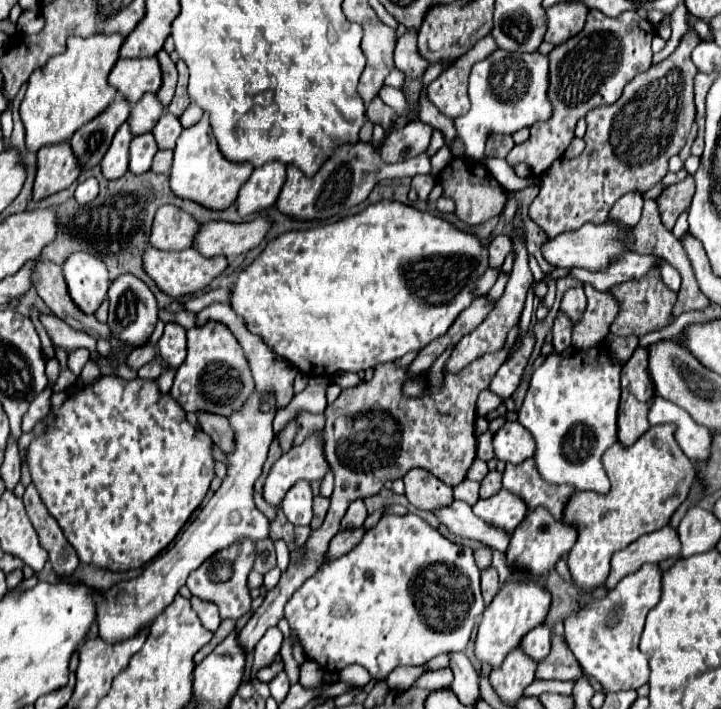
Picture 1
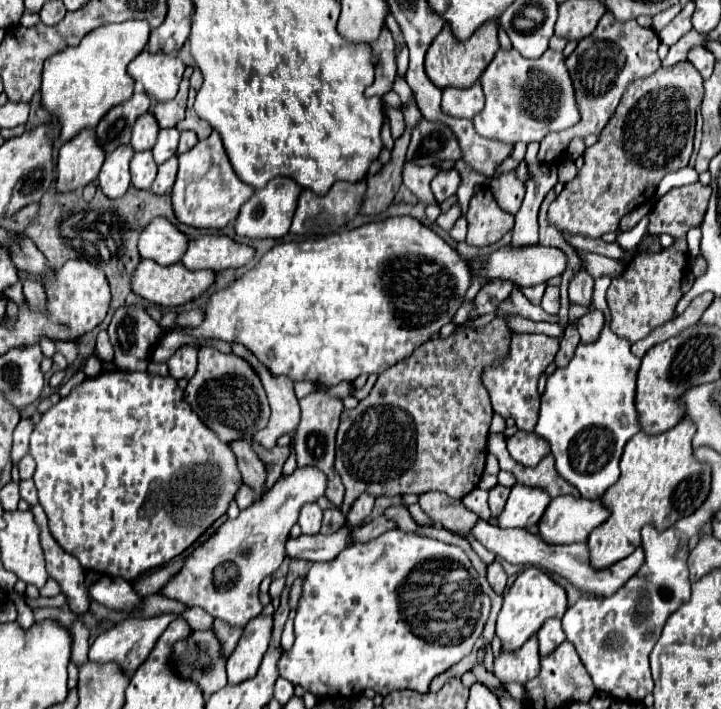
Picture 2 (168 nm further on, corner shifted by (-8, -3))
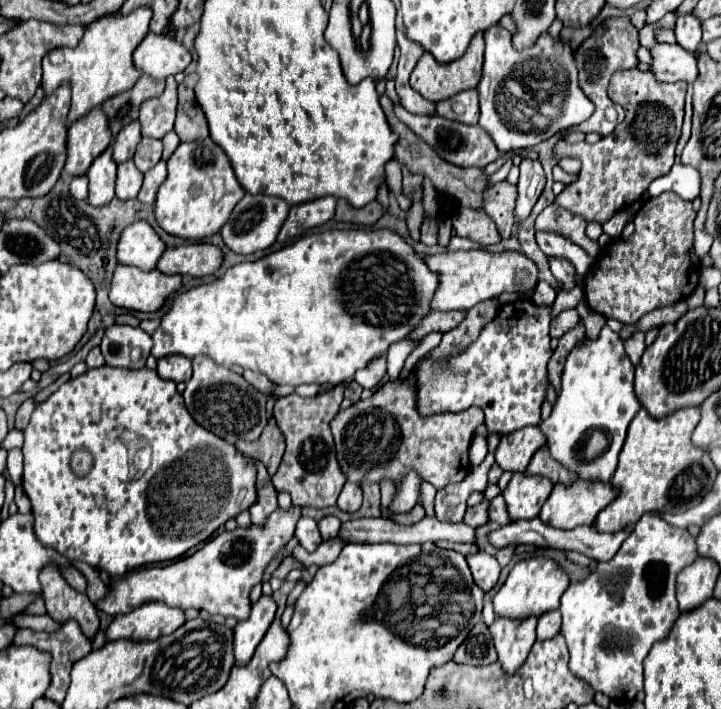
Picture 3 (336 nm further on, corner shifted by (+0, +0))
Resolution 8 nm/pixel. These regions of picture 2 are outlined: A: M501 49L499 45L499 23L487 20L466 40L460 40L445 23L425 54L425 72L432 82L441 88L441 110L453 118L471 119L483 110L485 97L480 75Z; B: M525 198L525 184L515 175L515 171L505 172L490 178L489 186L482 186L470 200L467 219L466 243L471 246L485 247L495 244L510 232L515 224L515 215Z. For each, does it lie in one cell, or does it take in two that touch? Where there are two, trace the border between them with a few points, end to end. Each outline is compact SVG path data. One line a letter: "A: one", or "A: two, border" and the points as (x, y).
A: two, border (478, 81), (474, 81), (468, 87), (448, 86), (441, 89)
B: two, border (489, 186), (495, 201), (506, 211), (510, 211), (514, 215)

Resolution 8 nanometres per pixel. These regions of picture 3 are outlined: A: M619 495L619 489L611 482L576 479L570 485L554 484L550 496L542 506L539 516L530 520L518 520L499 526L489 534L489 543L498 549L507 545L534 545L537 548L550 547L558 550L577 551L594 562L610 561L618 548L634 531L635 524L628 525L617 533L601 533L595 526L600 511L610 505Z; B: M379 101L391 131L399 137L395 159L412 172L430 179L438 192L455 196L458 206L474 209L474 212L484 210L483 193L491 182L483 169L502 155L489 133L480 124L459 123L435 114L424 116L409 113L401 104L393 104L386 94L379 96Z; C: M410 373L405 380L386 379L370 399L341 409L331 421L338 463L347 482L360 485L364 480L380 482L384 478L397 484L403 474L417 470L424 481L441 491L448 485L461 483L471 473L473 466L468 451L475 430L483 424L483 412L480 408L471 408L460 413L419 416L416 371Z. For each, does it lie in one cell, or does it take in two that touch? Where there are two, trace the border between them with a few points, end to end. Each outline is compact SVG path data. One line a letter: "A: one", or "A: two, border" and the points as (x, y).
A: two, border (539, 516), (548, 524), (562, 529), (594, 524)
B: two, border (395, 104), (394, 113), (397, 118), (442, 159), (458, 166), (476, 166), (482, 169)
C: one

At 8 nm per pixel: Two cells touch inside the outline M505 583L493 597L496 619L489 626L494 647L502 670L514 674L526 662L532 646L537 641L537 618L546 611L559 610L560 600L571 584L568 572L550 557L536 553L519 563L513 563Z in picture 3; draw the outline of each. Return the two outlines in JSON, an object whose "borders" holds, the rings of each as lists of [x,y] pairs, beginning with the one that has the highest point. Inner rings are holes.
{"borders":[[[[539,553],[519,563],[513,563],[509,572],[505,583],[493,597],[495,615],[509,619],[522,620],[530,616],[538,618],[546,611],[559,610],[562,595],[571,584],[571,578],[564,568],[550,557]]],[[[496,615],[489,630],[502,670],[514,674],[537,641],[537,617],[516,620]]]]}

